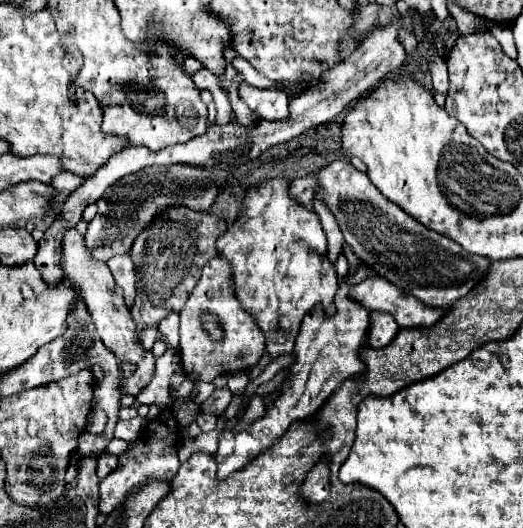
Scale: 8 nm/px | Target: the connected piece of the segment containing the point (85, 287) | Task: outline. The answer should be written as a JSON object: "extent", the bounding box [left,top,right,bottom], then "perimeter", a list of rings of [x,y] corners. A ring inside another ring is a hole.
{"extent":[61,227,156,395],"perimeter":[[[75,227],[69,229],[63,235],[61,269],[69,277],[71,285],[81,293],[81,297],[83,297],[83,301],[87,305],[87,311],[89,311],[89,315],[93,319],[93,325],[95,325],[101,341],[105,343],[105,347],[117,357],[119,365],[121,363],[135,365],[135,373],[131,373],[129,377],[123,377],[121,385],[119,385],[119,391],[121,391],[121,395],[137,395],[151,381],[151,377],[153,377],[155,372],[156,358],[151,351],[147,351],[137,341],[137,335],[133,331],[133,319],[131,319],[129,308],[125,305],[123,297],[113,293],[115,281],[113,281],[113,275],[111,275],[109,267],[103,261],[97,261],[91,255],[91,251],[85,245],[85,237]]]}

